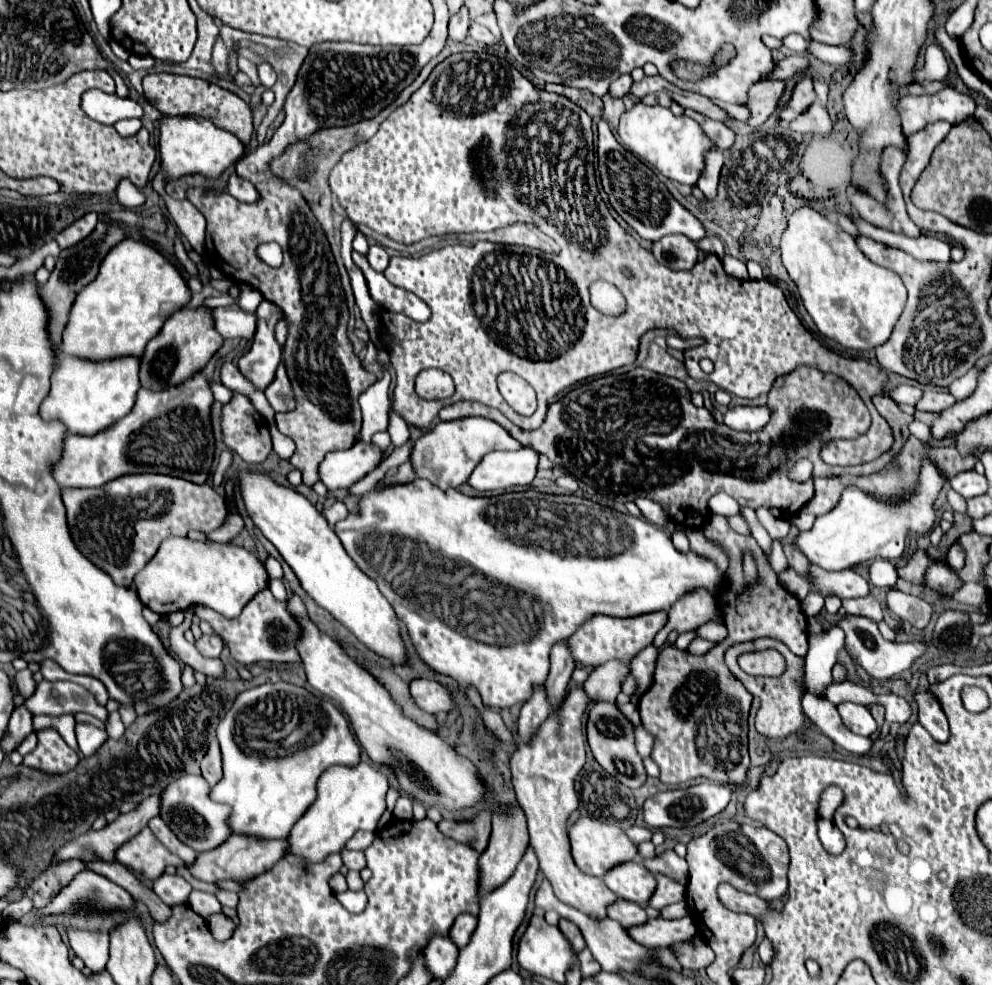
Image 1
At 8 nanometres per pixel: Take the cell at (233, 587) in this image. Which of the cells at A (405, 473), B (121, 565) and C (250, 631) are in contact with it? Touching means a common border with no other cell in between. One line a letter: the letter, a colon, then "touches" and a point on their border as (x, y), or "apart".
A: apart
B: touches (155, 554)
C: touches (232, 617)

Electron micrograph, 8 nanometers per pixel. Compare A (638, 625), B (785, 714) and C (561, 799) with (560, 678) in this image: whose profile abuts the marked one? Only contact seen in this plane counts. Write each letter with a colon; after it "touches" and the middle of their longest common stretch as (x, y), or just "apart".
A: touches (571, 653)
B: apart
C: touches (562, 699)

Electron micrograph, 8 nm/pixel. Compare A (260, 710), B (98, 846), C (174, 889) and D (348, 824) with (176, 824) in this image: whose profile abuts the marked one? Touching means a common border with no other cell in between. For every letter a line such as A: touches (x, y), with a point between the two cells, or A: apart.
A: touches (223, 803)
B: touches (160, 803)
C: apart
D: apart

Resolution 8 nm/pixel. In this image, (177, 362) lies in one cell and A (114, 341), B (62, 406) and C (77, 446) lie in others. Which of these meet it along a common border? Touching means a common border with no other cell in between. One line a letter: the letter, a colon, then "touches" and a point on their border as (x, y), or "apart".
A: touches (161, 328)
B: touches (138, 372)
C: touches (172, 385)

